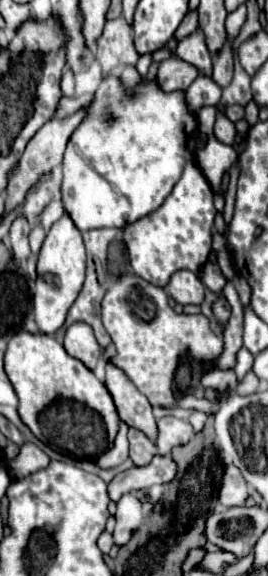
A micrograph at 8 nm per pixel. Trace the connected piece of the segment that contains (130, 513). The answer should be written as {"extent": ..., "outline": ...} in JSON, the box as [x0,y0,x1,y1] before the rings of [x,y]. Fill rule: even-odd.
{"extent":[113,493,145,547],"outline":[[[127,493],[119,499],[117,513],[115,513],[117,525],[115,525],[115,533],[113,533],[113,539],[119,547],[125,545],[125,541],[129,541],[129,537],[141,527],[143,517],[145,517],[143,505],[133,493]]]}

